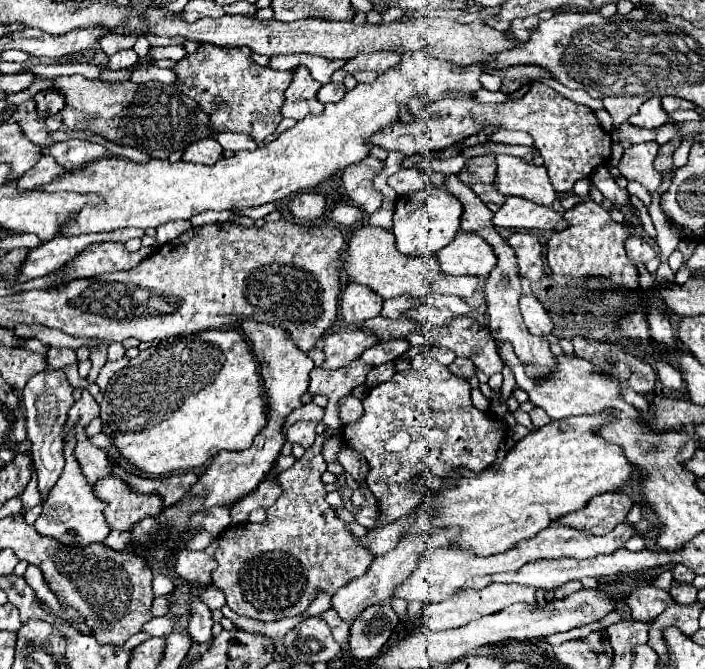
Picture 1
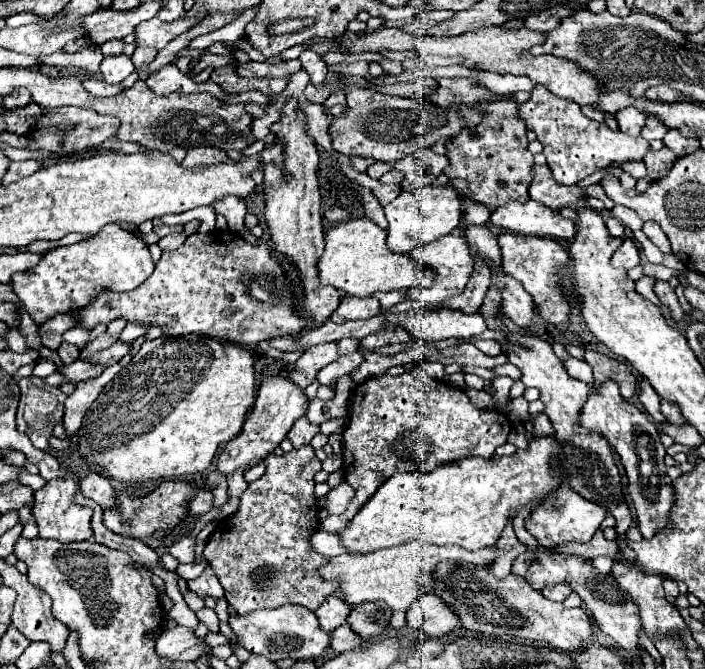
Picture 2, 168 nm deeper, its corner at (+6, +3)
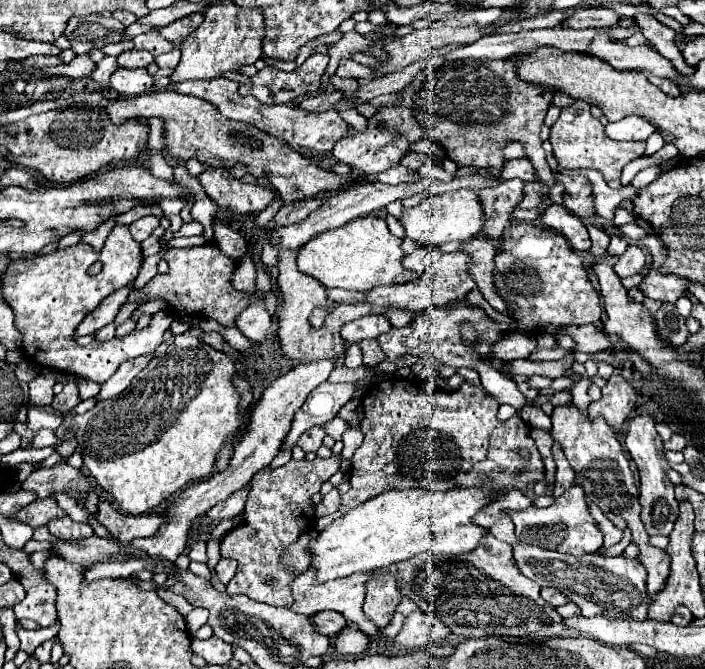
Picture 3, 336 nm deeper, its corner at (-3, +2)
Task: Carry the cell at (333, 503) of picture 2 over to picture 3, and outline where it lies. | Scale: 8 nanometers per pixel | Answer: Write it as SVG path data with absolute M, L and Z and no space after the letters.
M333 488L329 494L325 494L325 496L323 496L321 504L317 504L317 506L315 506L315 518L321 518L321 516L325 516L325 514L335 512L339 506L341 506L339 490L337 490L337 488Z

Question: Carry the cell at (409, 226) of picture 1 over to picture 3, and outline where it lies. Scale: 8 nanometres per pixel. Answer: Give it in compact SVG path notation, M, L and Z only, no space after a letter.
M455 190L441 196L425 198L421 204L413 208L405 208L401 216L401 224L405 228L405 236L421 246L441 246L453 240L469 240L483 230L485 212L479 196L473 190Z

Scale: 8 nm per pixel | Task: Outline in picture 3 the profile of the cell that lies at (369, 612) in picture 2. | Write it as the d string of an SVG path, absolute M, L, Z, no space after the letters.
M375 572L367 580L363 612L381 630L389 624L389 620L395 614L395 608L397 608L399 602L401 602L401 594L399 594L397 582L395 582L395 578L391 574Z

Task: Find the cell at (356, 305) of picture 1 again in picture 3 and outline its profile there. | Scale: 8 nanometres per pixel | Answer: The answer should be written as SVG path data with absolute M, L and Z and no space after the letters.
M371 314L371 316L363 316L357 318L353 322L347 322L341 330L343 340L347 340L349 344L357 344L361 340L371 340L371 338L379 338L381 334L389 332L391 324L383 314Z

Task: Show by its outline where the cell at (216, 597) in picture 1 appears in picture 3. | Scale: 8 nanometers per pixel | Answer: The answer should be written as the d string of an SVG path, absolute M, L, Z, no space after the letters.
M221 558L221 560L217 562L215 570L217 570L217 576L219 576L219 580L221 580L223 584L227 584L227 582L229 582L229 580L235 576L237 562L235 562L233 558Z

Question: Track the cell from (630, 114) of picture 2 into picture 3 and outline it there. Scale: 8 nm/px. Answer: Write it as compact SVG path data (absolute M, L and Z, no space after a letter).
M627 116L619 122L609 122L605 126L605 136L611 140L647 140L655 128L639 116Z

